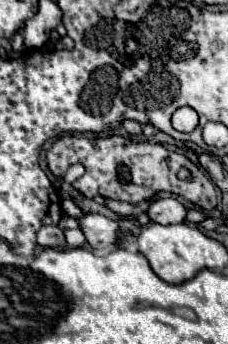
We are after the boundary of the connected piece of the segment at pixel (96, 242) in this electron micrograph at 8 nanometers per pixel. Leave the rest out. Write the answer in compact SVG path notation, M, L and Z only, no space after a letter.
M86 214L84 218L80 218L80 224L82 224L82 232L84 232L88 244L94 250L112 248L118 240L120 226L116 220L110 220L100 214Z

